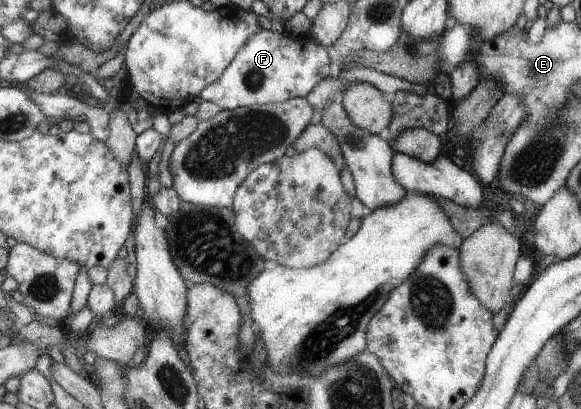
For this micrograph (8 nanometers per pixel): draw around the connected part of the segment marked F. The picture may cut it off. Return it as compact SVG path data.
M259 27L237 50L221 72L221 77L203 87L196 98L214 103L220 110L284 102L306 96L323 78L331 74L326 49L313 38L292 36L285 32L277 34Z

